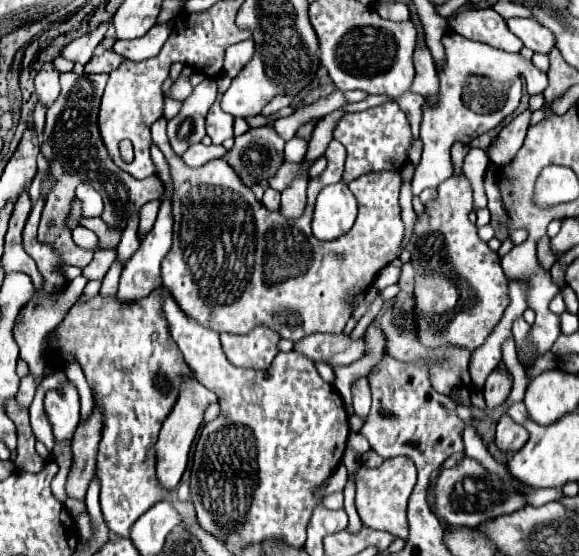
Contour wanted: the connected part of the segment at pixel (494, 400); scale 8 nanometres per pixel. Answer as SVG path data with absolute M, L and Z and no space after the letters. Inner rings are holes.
M491 372L489 378L487 378L487 382L485 382L485 388L483 388L487 408L495 410L497 406L501 406L507 400L509 392L511 392L511 380L505 378L499 372Z

